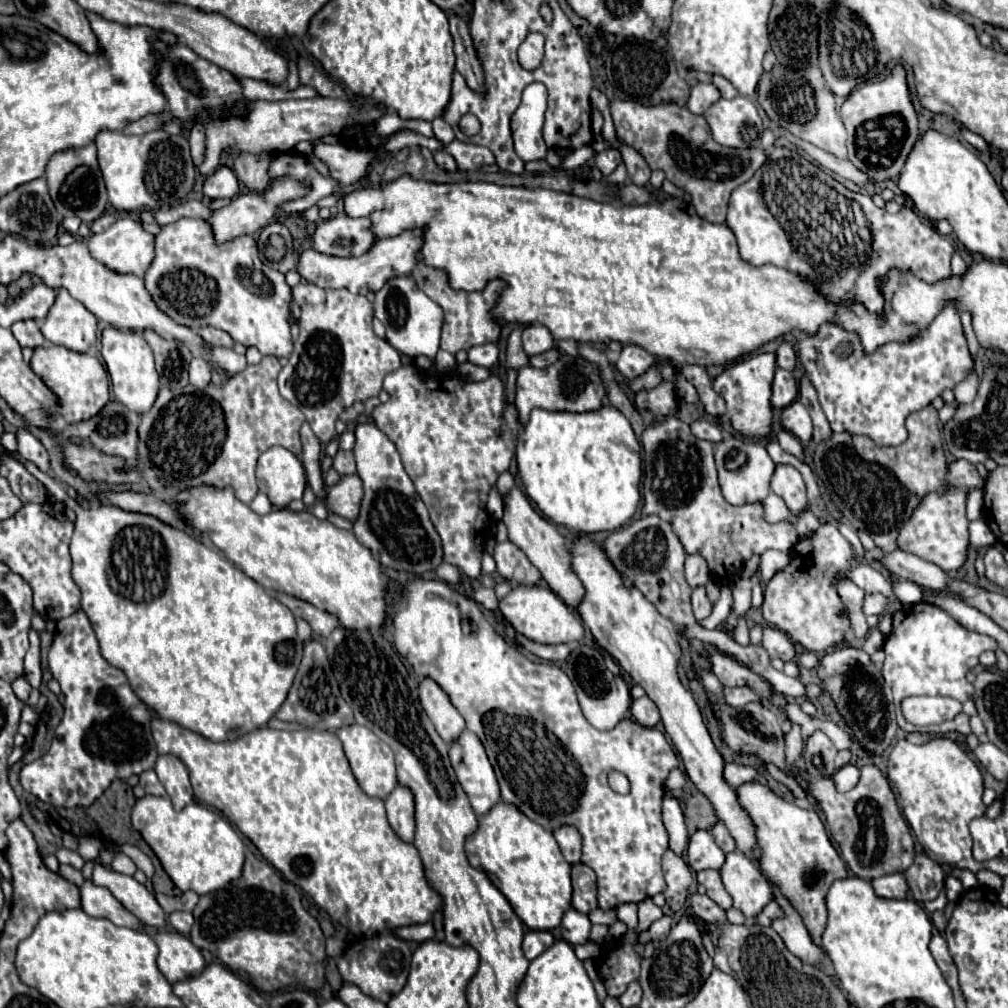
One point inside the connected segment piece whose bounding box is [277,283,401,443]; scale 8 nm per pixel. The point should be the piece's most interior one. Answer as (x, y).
(338, 359)

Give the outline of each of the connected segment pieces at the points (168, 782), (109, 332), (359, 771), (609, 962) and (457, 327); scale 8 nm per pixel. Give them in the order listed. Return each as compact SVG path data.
M159 755L155 763L155 773L163 787L167 789L167 795L173 801L175 811L181 811L185 805L193 803L193 789L189 781L189 771L183 765L183 761L175 755Z
M115 327L103 329L101 343L103 343L101 355L105 359L107 373L111 377L115 399L121 405L125 405L129 411L135 411L137 415L147 413L153 407L157 393L159 393L159 375L155 371L151 347L143 339L143 335L139 335L135 331L121 331Z
M351 725L351 727L341 727L337 731L337 737L343 743L347 761L351 765L351 771L359 783L359 787L369 795L377 799L387 799L387 795L397 787L397 775L395 775L395 759L391 747L387 747L371 729L363 725Z
M633 931L625 933L625 941L619 941L615 951L607 951L603 965L599 965L599 977L605 983L605 989L611 997L623 995L627 985L639 977L639 963L641 957L633 951L635 941Z
M419 263L417 273L413 273L413 279L417 281L419 289L425 291L425 295L429 299L433 299L435 303L441 305L441 309L445 311L445 323L443 323L443 335L441 335L441 349L449 351L449 353L457 353L461 349L471 349L475 345L483 345L483 343L497 343L499 331L501 327L493 321L493 317L489 315L491 307L495 305L499 291L503 289L503 281L489 281L489 285L485 287L483 293L467 293L467 291L455 291L447 285L447 275L439 269L431 269L423 263Z

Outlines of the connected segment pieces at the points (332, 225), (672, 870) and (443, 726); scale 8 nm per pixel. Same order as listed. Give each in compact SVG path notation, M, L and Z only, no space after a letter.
M345 213L321 221L313 233L313 249L335 257L359 257L373 243L371 223L367 219L347 217Z
M671 849L663 855L663 873L667 881L667 889L663 891L667 903L663 913L673 917L687 901L687 889L691 885L691 871L683 857L677 857Z
M433 679L421 681L419 699L441 739L445 743L453 743L455 739L459 739L459 735L465 731L465 719L459 715L445 691Z

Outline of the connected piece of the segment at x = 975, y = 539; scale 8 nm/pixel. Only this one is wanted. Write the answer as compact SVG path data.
M983 519L971 521L969 523L969 533L971 533L971 541L969 541L969 549L971 551L979 551L981 547L985 547L985 545L989 547L989 545L993 545L997 541Z

